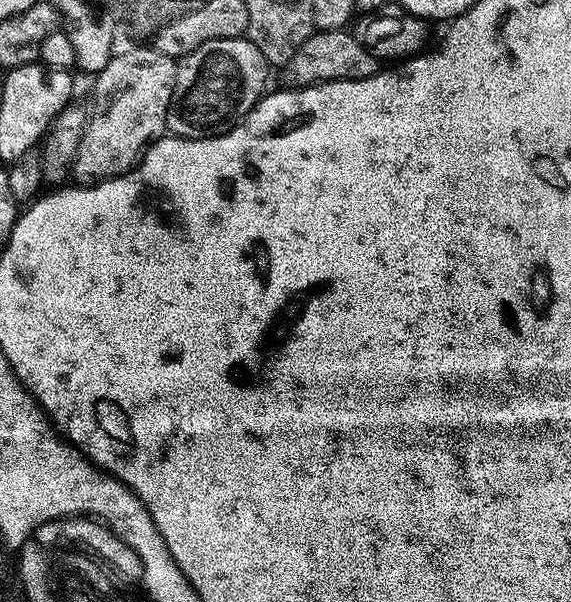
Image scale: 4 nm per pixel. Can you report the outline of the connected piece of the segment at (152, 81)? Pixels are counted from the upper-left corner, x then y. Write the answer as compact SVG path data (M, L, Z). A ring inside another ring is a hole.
M134 45L129 51L113 54L112 59L95 76L96 104L87 116L83 126L84 136L72 160L70 175L77 184L93 187L107 179L113 179L137 166L138 160L153 141L165 134L168 126L168 106L172 100L172 86L176 76L177 60L156 51L152 45Z

